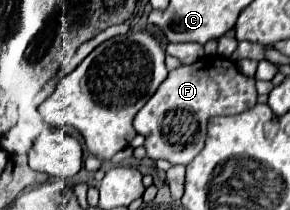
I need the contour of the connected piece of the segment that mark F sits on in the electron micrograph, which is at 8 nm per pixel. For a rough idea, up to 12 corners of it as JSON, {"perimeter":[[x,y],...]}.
{"perimeter":[[223,56],[181,64],[135,116],[147,156],[189,164],[207,118],[257,102]]}

